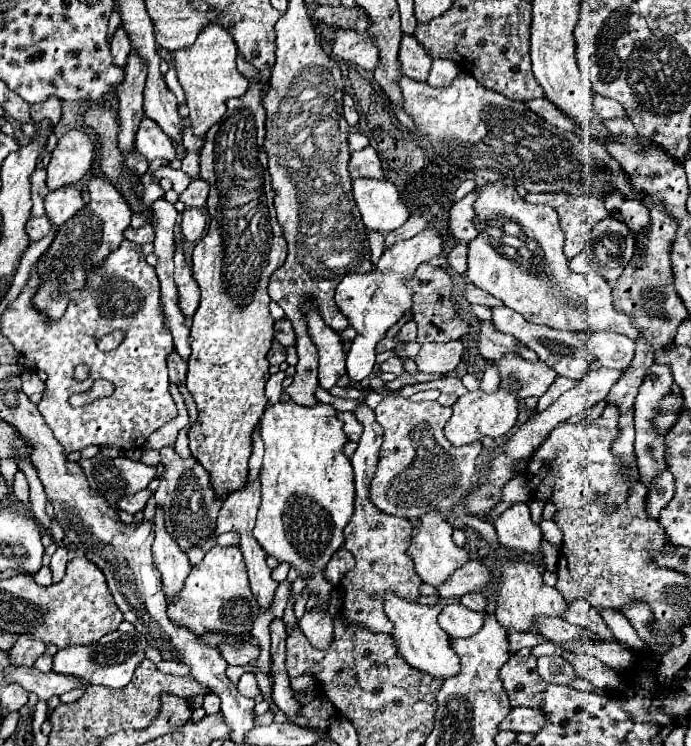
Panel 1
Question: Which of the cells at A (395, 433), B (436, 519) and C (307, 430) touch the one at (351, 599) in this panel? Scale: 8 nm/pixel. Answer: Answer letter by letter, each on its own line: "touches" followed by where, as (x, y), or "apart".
A: touches (374, 473)
B: touches (410, 557)
C: touches (353, 500)

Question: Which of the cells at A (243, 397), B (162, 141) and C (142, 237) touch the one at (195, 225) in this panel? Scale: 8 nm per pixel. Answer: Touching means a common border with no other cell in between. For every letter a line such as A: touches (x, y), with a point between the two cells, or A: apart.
A: touches (203, 233)
B: apart
C: apart

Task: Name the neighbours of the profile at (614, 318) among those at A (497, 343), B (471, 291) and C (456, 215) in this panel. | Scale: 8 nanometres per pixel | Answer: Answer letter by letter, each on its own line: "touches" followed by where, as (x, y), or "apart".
A: apart
B: touches (487, 292)
C: touches (473, 217)

